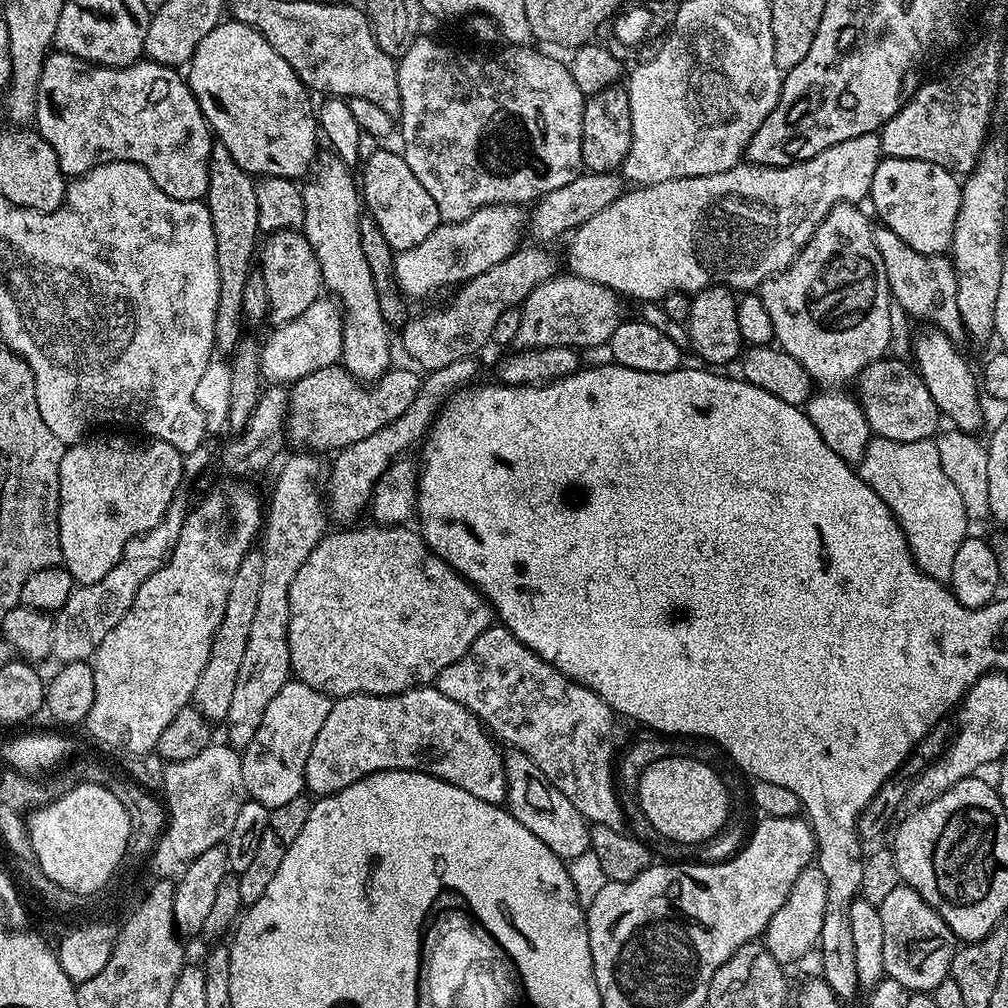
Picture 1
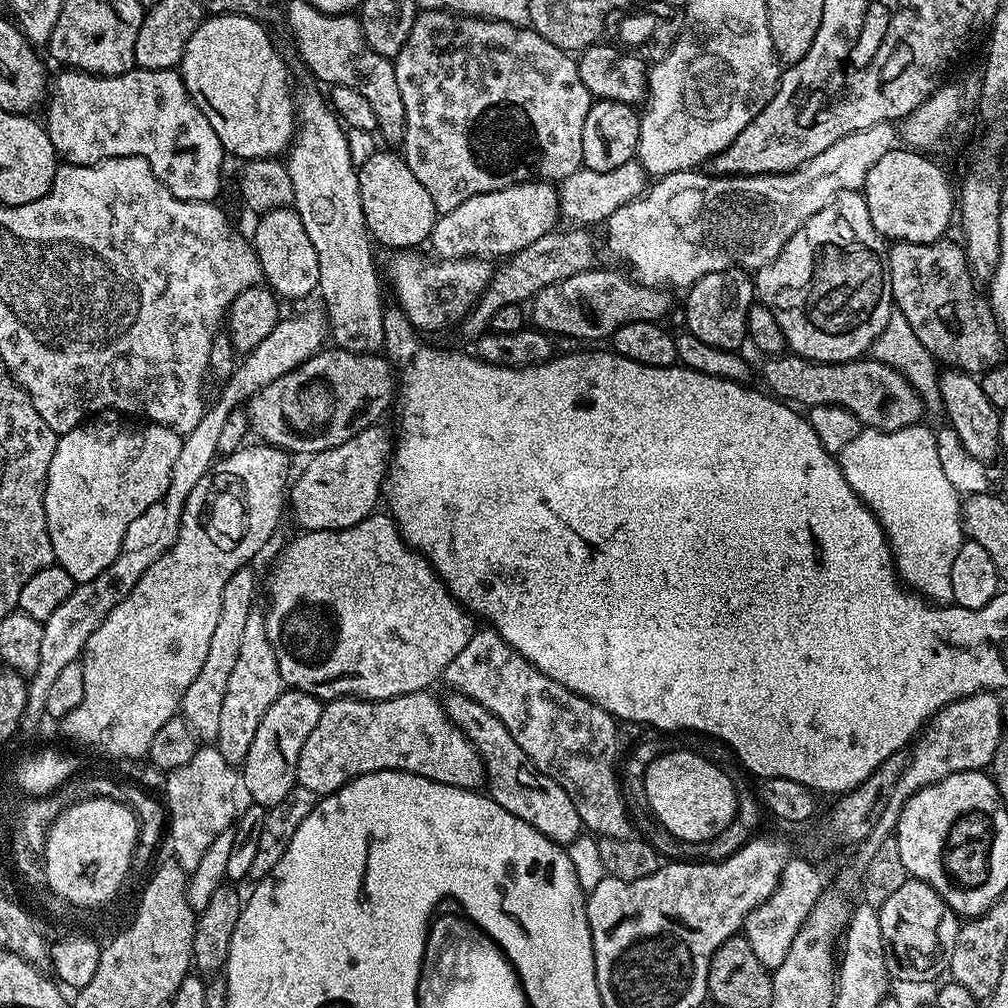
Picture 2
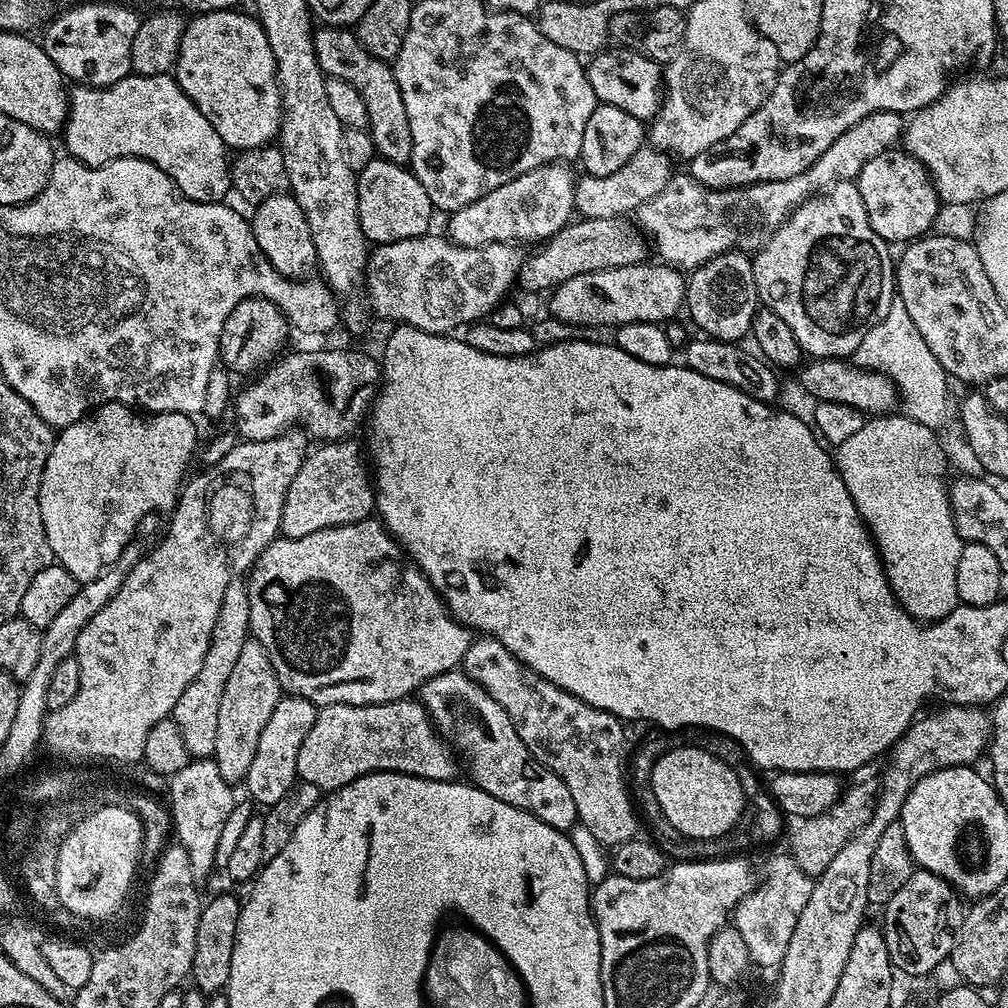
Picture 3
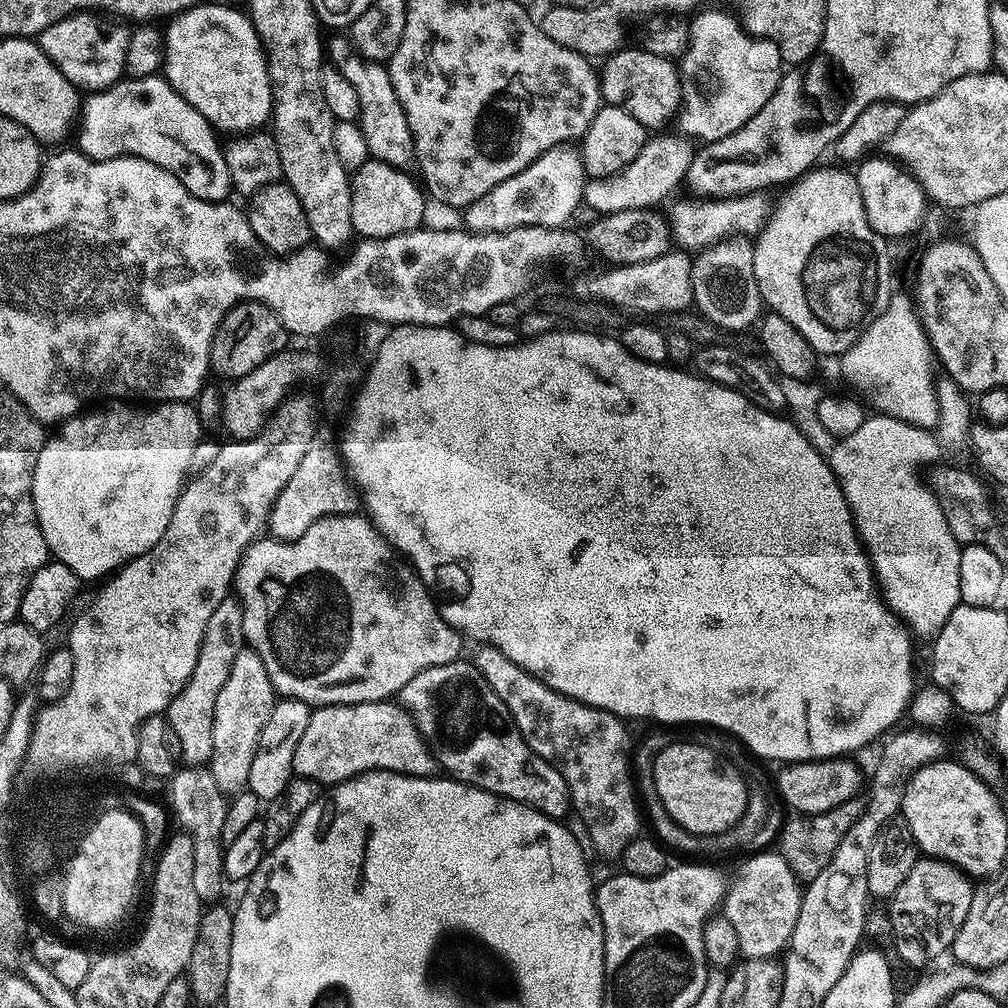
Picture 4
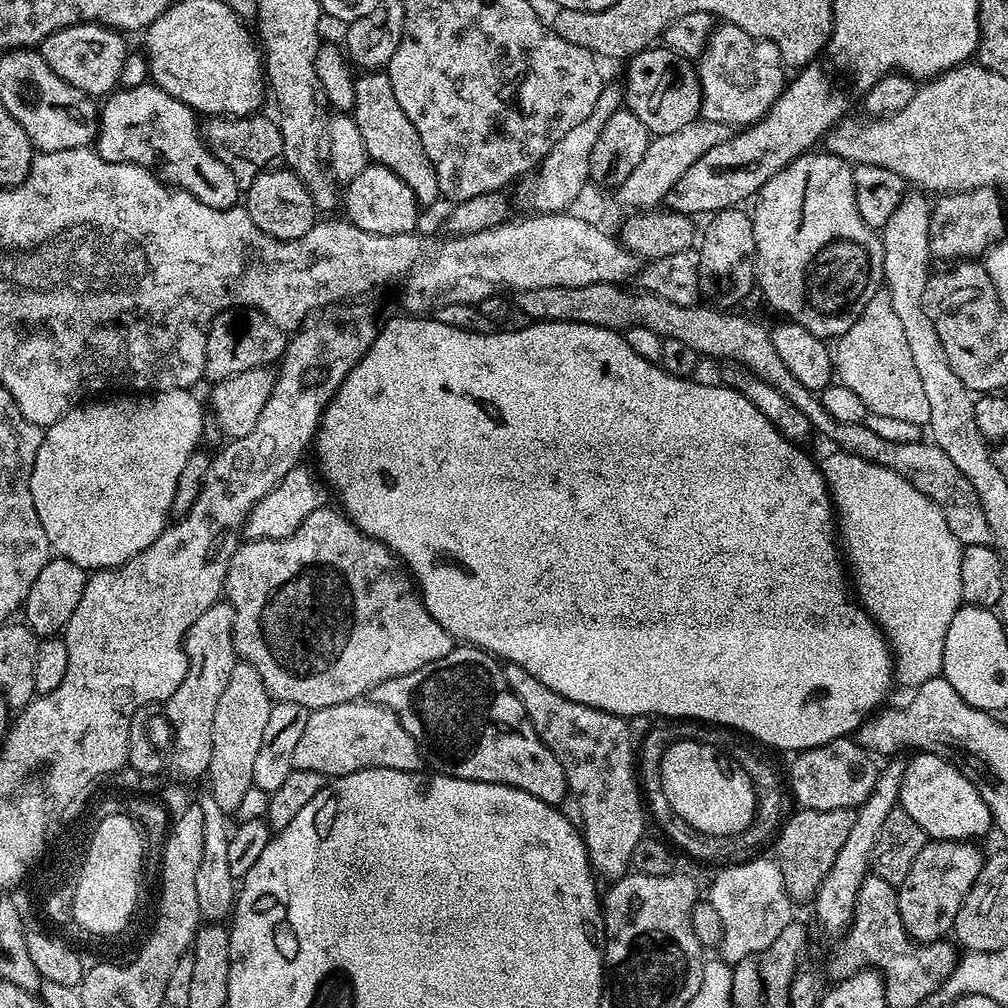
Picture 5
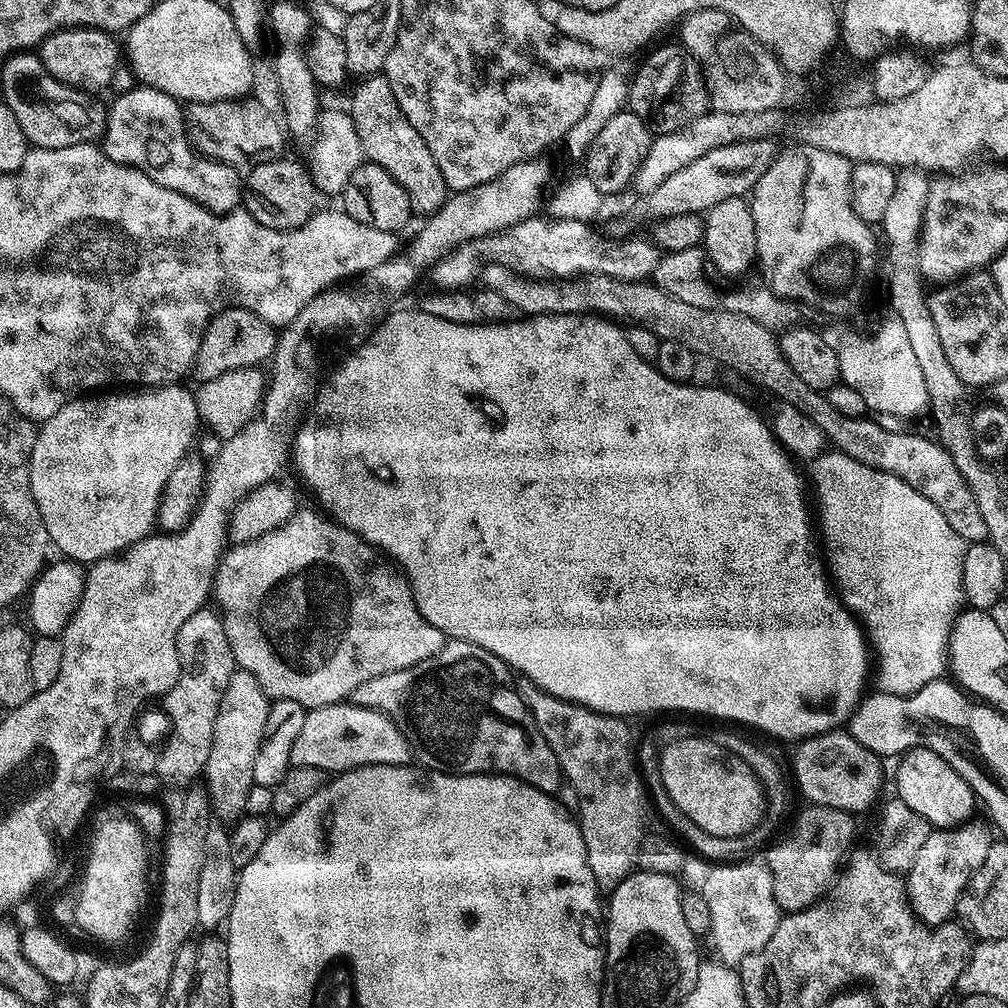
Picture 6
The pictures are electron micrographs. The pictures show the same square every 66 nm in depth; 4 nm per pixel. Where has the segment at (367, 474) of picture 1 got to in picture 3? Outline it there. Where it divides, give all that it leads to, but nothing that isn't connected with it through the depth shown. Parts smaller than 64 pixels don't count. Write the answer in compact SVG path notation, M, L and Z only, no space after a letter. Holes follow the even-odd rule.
M324 442L305 455L282 506L280 532L287 539L306 538L306 534L322 528L353 524L373 515L376 506L373 481L369 473L368 476L364 473L359 446L348 443L352 442Z

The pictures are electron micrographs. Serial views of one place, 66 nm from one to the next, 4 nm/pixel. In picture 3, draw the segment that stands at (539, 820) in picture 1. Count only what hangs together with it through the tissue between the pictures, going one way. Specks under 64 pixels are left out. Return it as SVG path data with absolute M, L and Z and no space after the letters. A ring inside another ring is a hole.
M462 670L443 672L430 678L418 689L418 699L424 705L432 723L436 725L441 736L458 753L459 759L468 763L471 783L486 794L506 802L510 806L518 806L530 814L534 814L542 822L554 826L560 832L568 832L577 823L574 798L570 798L570 790L566 790L566 782L554 774L538 758L530 754L526 742L518 738L518 730L514 730L514 722L510 722L510 714L490 698L490 694L476 680Z

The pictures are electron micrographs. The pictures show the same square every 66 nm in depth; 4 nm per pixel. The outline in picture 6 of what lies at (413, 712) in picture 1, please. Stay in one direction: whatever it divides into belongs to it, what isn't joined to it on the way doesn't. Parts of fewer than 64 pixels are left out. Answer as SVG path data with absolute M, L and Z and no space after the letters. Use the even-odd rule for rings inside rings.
M351 702L327 704L321 708L309 708L306 714L306 723L298 733L294 742L294 750L290 750L292 766L318 766L326 774L349 772L362 766L371 764L408 764L410 753L408 743L398 726L386 714L375 712L372 708L363 708Z

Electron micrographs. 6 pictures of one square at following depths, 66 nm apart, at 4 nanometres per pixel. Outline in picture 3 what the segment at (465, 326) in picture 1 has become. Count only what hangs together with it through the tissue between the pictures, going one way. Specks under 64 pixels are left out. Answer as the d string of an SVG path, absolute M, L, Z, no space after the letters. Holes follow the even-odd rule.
M580 218L569 222L562 231L543 241L533 256L530 254L525 257L524 264L520 267L519 287L524 287L528 292L547 293L578 274L639 264L645 259L643 239L645 237L628 218Z

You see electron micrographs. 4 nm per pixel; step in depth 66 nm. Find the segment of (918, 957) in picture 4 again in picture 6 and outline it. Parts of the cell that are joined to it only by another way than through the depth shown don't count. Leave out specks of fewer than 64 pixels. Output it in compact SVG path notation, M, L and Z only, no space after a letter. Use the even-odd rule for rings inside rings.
M965 822L934 830L930 838L926 838L922 850L918 850L918 858L914 858L914 866L906 874L906 883L908 901L922 923L933 926L949 923L953 919L958 898L970 882L974 870L978 870L986 859L994 836L987 823L976 823Z

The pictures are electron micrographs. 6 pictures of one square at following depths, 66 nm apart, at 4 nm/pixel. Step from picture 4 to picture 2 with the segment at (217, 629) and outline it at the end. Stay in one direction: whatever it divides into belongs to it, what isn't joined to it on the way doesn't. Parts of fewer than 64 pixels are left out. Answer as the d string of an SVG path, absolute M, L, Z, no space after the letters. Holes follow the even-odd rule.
M251 567L239 568L230 574L230 582L226 582L226 590L222 590L222 614L218 614L218 627L210 637L210 651L206 653L206 662L202 662L202 670L198 670L198 678L190 682L186 694L180 703L180 712L197 738L204 742L215 741L222 715L222 700L226 698L226 686L230 682L230 673L238 658L238 649L242 646L242 633L246 621L254 610L252 604L256 600L256 576Z

